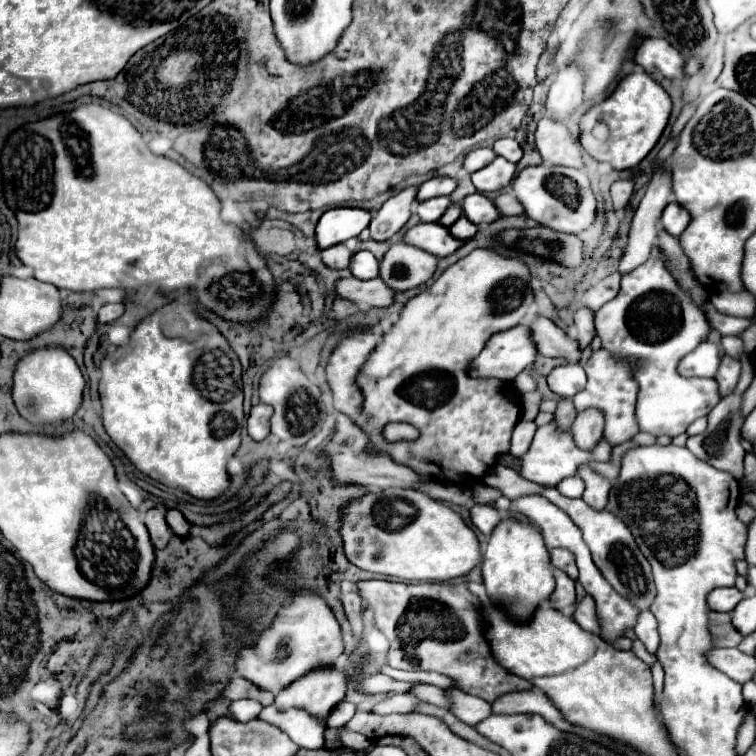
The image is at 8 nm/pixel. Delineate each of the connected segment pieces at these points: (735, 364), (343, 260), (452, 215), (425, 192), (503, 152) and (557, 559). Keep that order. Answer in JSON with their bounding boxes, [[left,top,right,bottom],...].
[[716,355,740,397],[322,243,352,269],[440,203,462,227],[416,177,456,203],[494,137,522,163],[550,549,578,579]]

